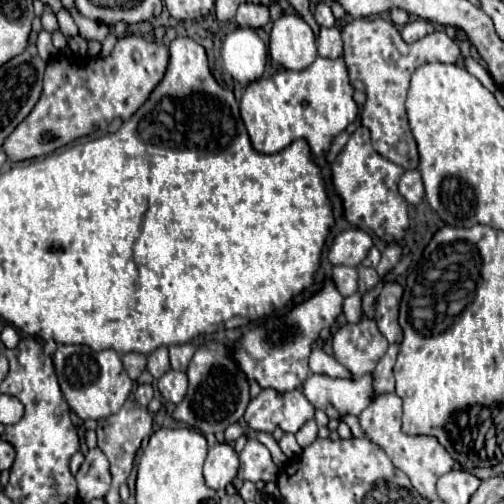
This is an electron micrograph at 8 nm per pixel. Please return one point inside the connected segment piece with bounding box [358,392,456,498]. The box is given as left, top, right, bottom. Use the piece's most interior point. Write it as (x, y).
(423, 459)

